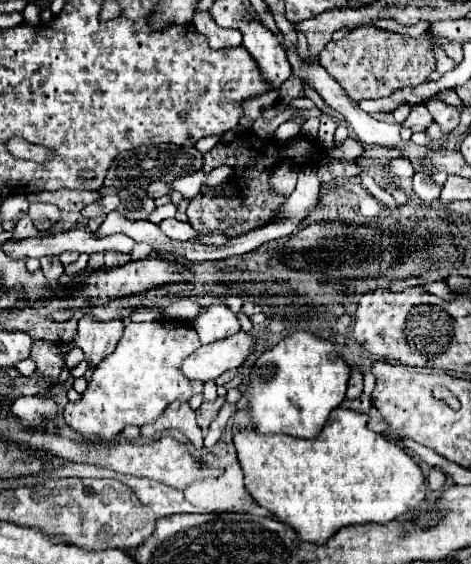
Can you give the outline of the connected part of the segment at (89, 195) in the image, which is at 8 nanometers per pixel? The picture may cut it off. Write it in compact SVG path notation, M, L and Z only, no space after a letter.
M60 188L56 192L36 192L28 196L30 202L48 202L58 206L62 212L60 224L64 230L70 230L78 222L80 210L86 204L96 202L98 198L100 198L98 190L68 190L68 188Z

